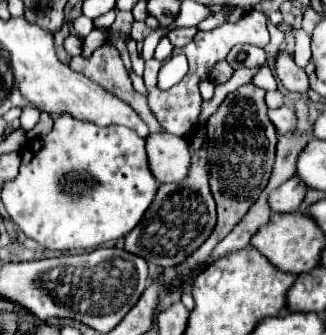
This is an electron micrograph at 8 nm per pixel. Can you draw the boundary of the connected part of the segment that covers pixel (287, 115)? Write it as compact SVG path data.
M281 106L281 108L275 108L275 110L269 110L269 118L271 118L271 124L277 128L277 136L287 136L287 134L295 132L297 118L295 118L293 108Z

